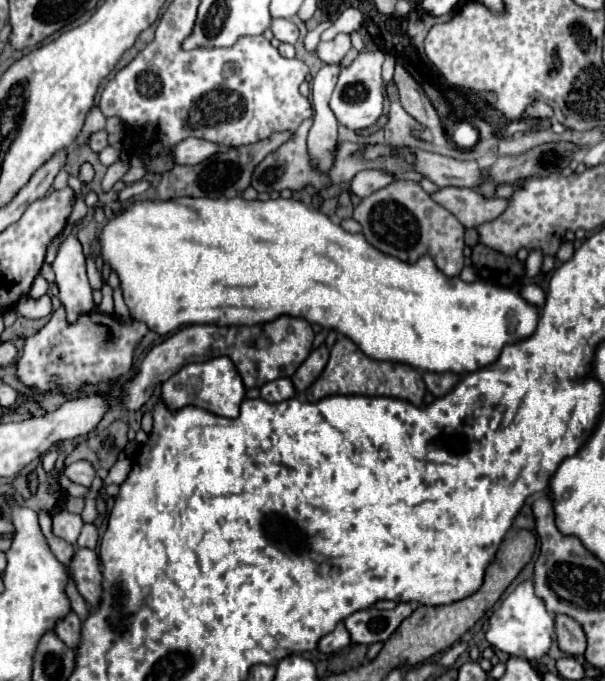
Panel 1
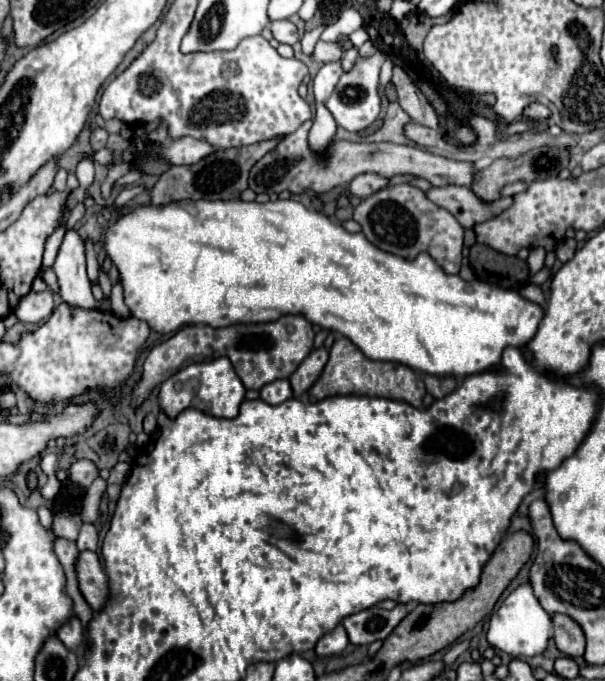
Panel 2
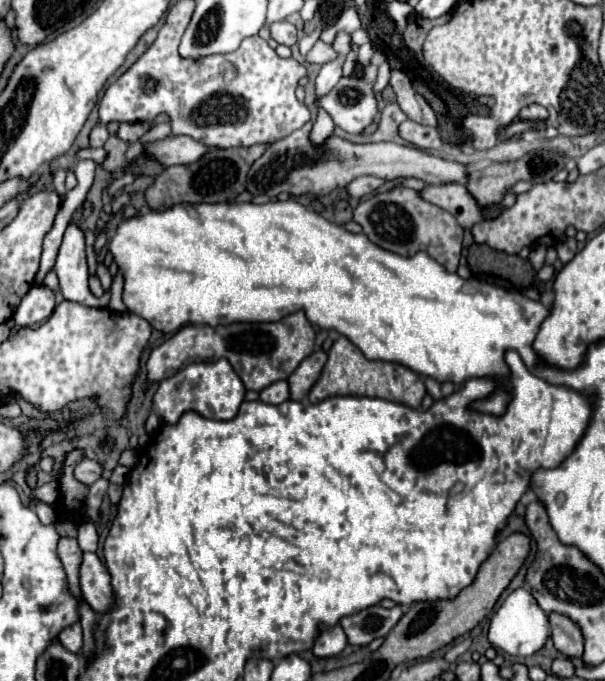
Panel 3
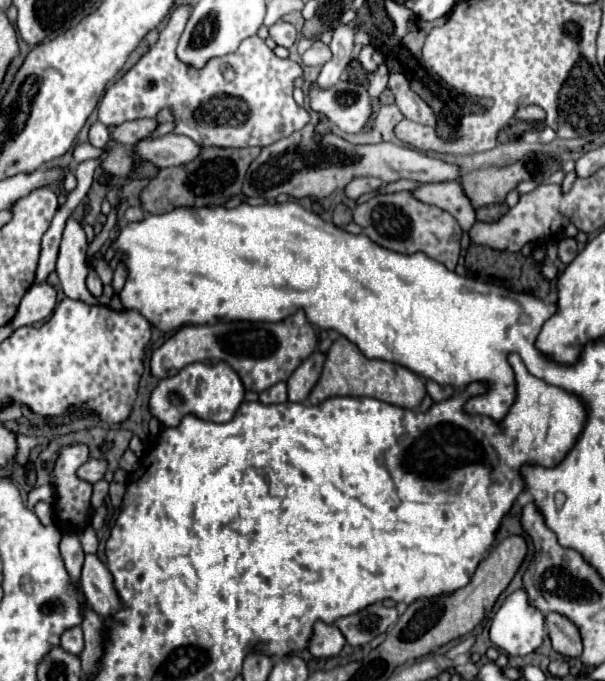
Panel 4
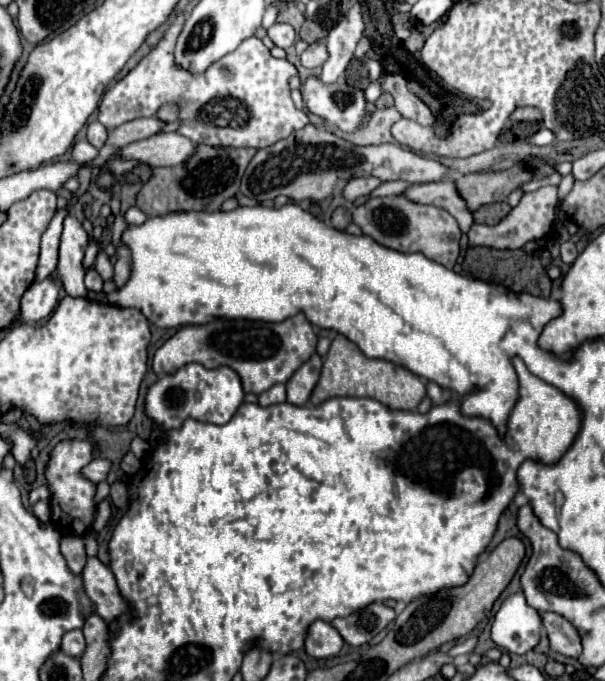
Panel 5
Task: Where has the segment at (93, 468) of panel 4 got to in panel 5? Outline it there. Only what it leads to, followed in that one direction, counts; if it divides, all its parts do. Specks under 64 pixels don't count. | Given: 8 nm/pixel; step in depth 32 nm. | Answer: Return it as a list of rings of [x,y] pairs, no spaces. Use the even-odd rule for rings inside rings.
[[[98,458],[98,460],[92,460],[92,462],[82,470],[82,474],[84,474],[88,480],[92,480],[92,482],[98,484],[98,482],[106,480],[106,476],[108,476],[108,472],[110,472],[110,466],[112,466],[110,460]]]

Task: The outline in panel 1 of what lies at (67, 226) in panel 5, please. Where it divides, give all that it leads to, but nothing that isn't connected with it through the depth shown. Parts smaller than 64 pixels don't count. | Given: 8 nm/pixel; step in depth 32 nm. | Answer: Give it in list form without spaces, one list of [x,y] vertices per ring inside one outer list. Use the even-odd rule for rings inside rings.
[[[68,234],[66,240],[60,244],[52,268],[56,272],[56,284],[60,288],[58,296],[66,306],[68,320],[74,322],[78,314],[90,312],[96,306],[86,276],[86,258],[82,252],[82,244],[74,234]]]

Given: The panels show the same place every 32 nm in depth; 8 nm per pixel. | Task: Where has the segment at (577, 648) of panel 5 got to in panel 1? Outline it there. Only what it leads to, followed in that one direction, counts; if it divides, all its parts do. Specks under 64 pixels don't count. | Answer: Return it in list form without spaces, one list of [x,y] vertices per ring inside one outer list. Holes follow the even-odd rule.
[[[556,614],[554,622],[556,622],[558,648],[568,656],[582,656],[586,650],[586,636],[580,624],[566,614]]]

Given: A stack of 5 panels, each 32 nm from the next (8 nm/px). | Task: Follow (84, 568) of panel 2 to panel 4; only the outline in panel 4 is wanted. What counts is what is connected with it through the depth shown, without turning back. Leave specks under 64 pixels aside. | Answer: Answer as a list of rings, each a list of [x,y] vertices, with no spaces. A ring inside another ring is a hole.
[[[94,554],[86,556],[80,586],[84,590],[90,608],[98,612],[102,618],[110,618],[122,608],[120,596],[114,588],[112,572]]]

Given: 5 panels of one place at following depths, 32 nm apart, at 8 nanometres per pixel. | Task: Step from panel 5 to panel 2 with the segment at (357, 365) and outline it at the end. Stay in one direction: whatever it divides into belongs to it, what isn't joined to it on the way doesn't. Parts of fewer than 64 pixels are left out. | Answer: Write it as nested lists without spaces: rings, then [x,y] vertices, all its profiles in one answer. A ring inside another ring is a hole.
[[[338,338],[330,350],[328,364],[324,366],[320,378],[316,384],[308,390],[308,400],[310,402],[320,402],[328,396],[338,396],[338,394],[356,394],[356,396],[378,396],[378,398],[388,398],[388,400],[400,400],[406,402],[414,408],[422,406],[422,398],[426,394],[422,374],[416,370],[396,364],[396,362],[376,362],[368,360],[348,338]]]

